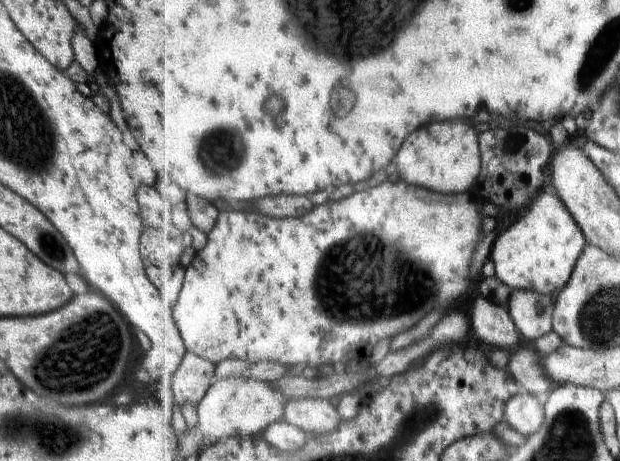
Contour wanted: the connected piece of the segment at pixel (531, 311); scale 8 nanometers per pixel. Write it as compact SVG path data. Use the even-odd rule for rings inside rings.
M513 290L507 308L522 335L530 341L542 339L554 329L554 303L551 295L542 295L537 291Z

